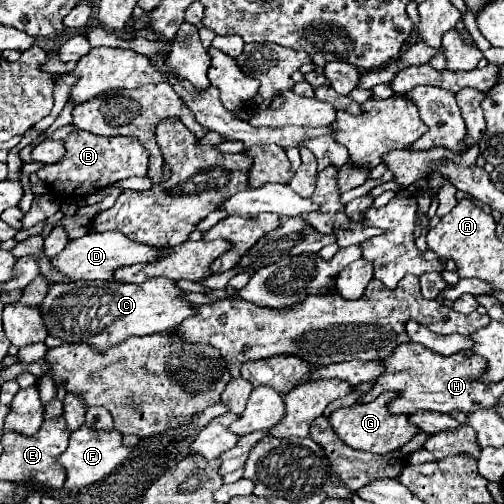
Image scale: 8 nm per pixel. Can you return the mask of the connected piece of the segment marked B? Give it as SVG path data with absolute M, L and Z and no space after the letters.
M76 129L64 137L64 149L66 155L62 161L56 165L44 165L36 175L48 185L56 185L56 193L68 199L90 195L132 175L146 177L150 165L150 155L136 137L100 137Z

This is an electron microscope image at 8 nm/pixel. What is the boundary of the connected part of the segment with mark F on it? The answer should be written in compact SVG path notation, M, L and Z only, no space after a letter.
M82 425L80 429L76 429L70 435L70 445L68 449L58 457L58 461L64 465L68 479L66 479L66 487L68 489L82 489L88 487L100 479L104 479L110 471L114 471L114 467L118 467L124 459L130 457L132 447L122 443L124 435L116 429L112 431L96 431L88 425Z

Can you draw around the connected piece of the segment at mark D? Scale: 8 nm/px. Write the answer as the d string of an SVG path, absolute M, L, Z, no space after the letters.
M106 231L106 233L88 233L80 239L74 239L66 245L66 249L54 257L50 263L64 275L74 279L100 279L110 281L114 271L120 267L136 265L136 263L156 263L160 257L166 255L166 247L150 247L128 239L120 231Z

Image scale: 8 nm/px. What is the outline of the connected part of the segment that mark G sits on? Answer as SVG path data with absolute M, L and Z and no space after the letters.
M382 393L380 397L376 397L370 403L354 403L352 407L344 407L344 409L336 409L330 415L330 423L334 427L334 431L338 433L338 437L360 451L370 451L370 453L388 453L388 451L396 451L402 445L406 445L414 435L420 433L420 429L408 421L408 415L392 415L388 411L388 403L390 399L394 399L396 395L392 393Z

